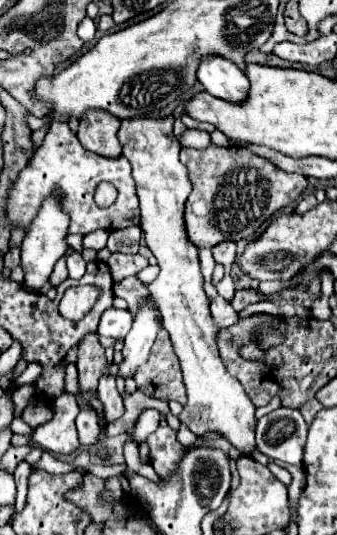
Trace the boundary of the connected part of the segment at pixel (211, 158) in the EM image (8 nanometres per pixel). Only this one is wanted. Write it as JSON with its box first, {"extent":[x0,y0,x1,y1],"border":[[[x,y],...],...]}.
{"extent":[180,144,308,248],"border":[[[212,144],[206,150],[182,148],[180,162],[188,168],[192,182],[184,222],[188,240],[196,244],[196,248],[214,248],[226,240],[248,240],[270,216],[294,202],[308,186],[304,176],[282,172],[266,158],[238,146],[220,148]]]}

